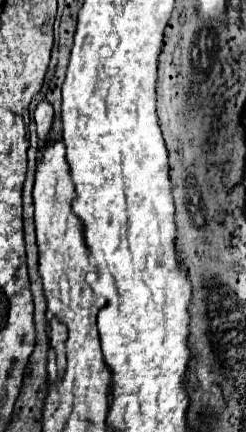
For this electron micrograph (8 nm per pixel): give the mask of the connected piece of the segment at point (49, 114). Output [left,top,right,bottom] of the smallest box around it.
[33,99,53,143]

